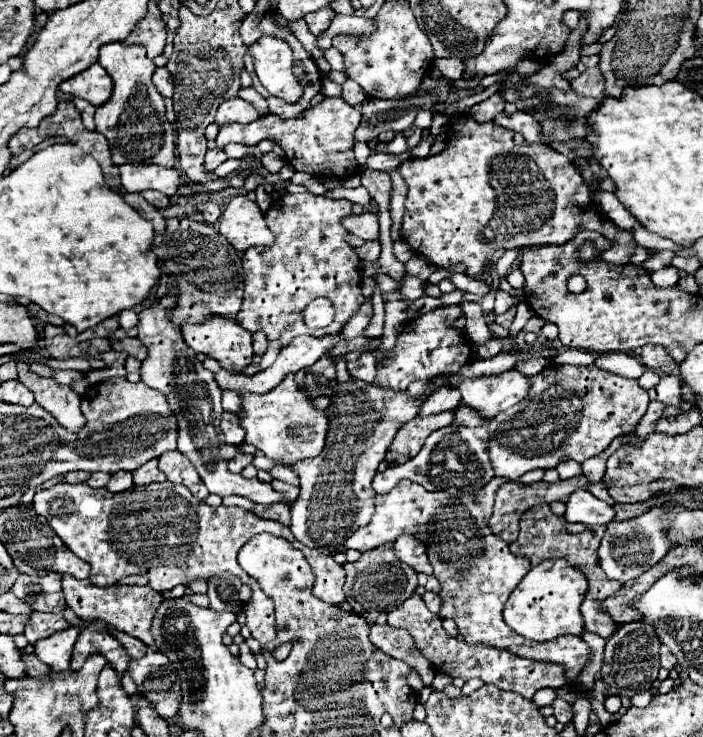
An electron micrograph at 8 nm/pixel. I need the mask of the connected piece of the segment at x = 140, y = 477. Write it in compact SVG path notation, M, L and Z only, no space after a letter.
M151 459L151 461L147 461L145 465L141 465L139 469L133 471L135 485L149 485L151 481L165 481L165 479L167 477L157 467L157 459Z

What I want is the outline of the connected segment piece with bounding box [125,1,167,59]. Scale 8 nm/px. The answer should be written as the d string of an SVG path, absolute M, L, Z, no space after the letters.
M149 1L147 15L133 27L133 31L125 39L125 43L129 43L129 45L133 45L133 43L143 45L147 49L147 57L153 59L153 57L163 53L165 35L167 35L167 27L165 27L163 15L161 15L157 3Z

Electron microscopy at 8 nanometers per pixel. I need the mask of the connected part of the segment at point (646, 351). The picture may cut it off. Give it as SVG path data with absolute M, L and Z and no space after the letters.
M661 345L641 347L639 359L647 369L653 369L653 371L657 371L661 375L679 375L677 373L677 363L665 353L665 349Z

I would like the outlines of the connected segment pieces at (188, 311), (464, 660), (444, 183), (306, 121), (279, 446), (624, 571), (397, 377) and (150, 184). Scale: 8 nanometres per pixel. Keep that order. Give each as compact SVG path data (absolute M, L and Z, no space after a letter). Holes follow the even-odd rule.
M167 219L167 235L159 247L151 247L157 257L163 259L163 267L171 271L177 289L177 305L169 309L169 319L177 325L203 321L209 313L235 317L243 301L243 273L241 257L237 251L215 231L213 225L195 219Z
M413 595L401 607L393 609L387 615L387 623L409 631L417 649L423 653L423 657L427 657L439 673L445 673L449 677L461 677L463 681L477 677L477 679L483 679L485 683L495 683L499 689L519 693L525 699L531 699L535 695L535 691L539 691L543 687L561 689L567 683L565 667L559 663L523 659L507 650L499 650L487 647L487 645L469 645L467 641L463 641L459 637L451 637L445 633L441 635L441 617L431 613L425 607L421 595ZM489 677L495 677L495 679L489 679Z
M469 115L455 117L453 121L453 137L447 141L447 147L441 153L429 155L427 159L411 157L397 169L409 187L409 199L405 201L403 215L403 239L417 255L423 255L439 267L465 265L465 275L481 277L487 265L495 263L507 249L563 245L579 229L593 229L597 233L603 233L613 241L613 249L621 245L625 231L619 231L613 221L603 219L597 213L589 185L585 185L581 171L573 163L569 163L565 155L543 143L515 145L513 131L499 127L493 121L477 123ZM491 179L497 179L497 187L493 187Z
M329 97L293 119L279 119L273 115L265 115L245 125L243 123L223 125L217 135L217 147L223 149L227 143L257 145L261 139L273 139L283 147L287 163L295 171L305 171L311 175L324 177L335 175L339 179L345 179L359 171L359 163L353 153L353 133L359 127L359 123L361 113L353 105L349 105L343 99Z
M289 373L277 387L267 393L239 393L241 399L241 413L239 425L245 429L245 443L255 445L267 457L277 459L283 465L291 465L297 459L315 457L321 453L325 445L327 433L327 413L317 411L295 385L293 375Z
M651 509L643 513L641 517L627 519L627 521L609 521L605 535L601 539L601 553L599 555L599 565L605 571L609 579L615 579L619 583L627 583L637 579L641 573L651 569L655 563L659 563L665 553L669 551L669 541L665 541L665 529L669 527L669 513L661 513L661 509ZM617 553L617 555L611 555Z
M437 307L417 319L403 325L403 331L397 337L395 357L387 363L387 369L379 369L375 383L395 391L405 391L413 381L427 381L437 375L457 373L471 357L471 345L467 343L461 329L455 327L455 321L463 315L461 307Z
M119 165L121 185L125 191L157 189L163 195L175 195L179 187L179 171L159 165Z

